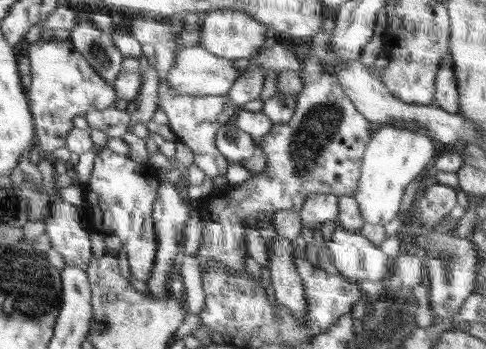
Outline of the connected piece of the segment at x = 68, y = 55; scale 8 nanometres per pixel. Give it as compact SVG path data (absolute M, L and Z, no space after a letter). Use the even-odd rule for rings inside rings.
M68 39L39 40L24 47L24 54L30 62L31 84L28 99L32 115L35 115L37 147L39 151L53 158L67 143L67 135L75 129L72 117L83 116L92 110L103 110L114 105L118 99L115 87L92 67Z

